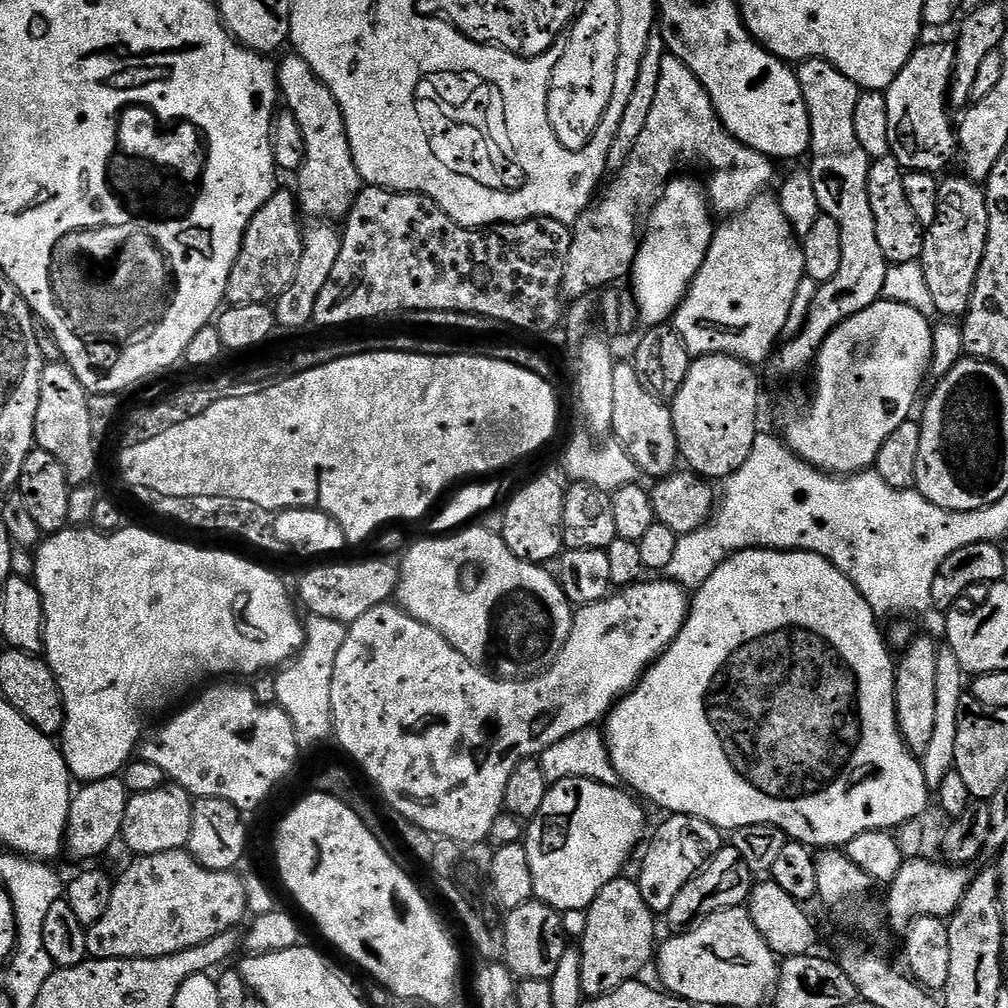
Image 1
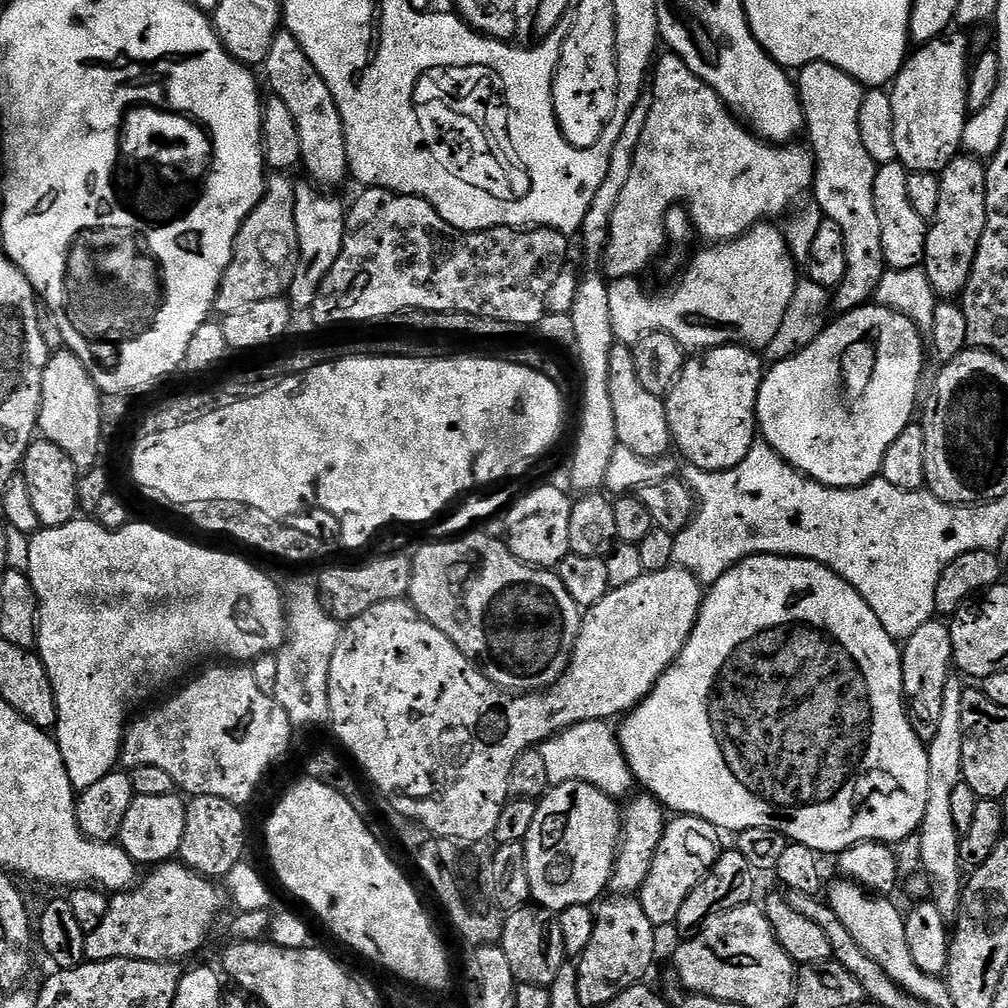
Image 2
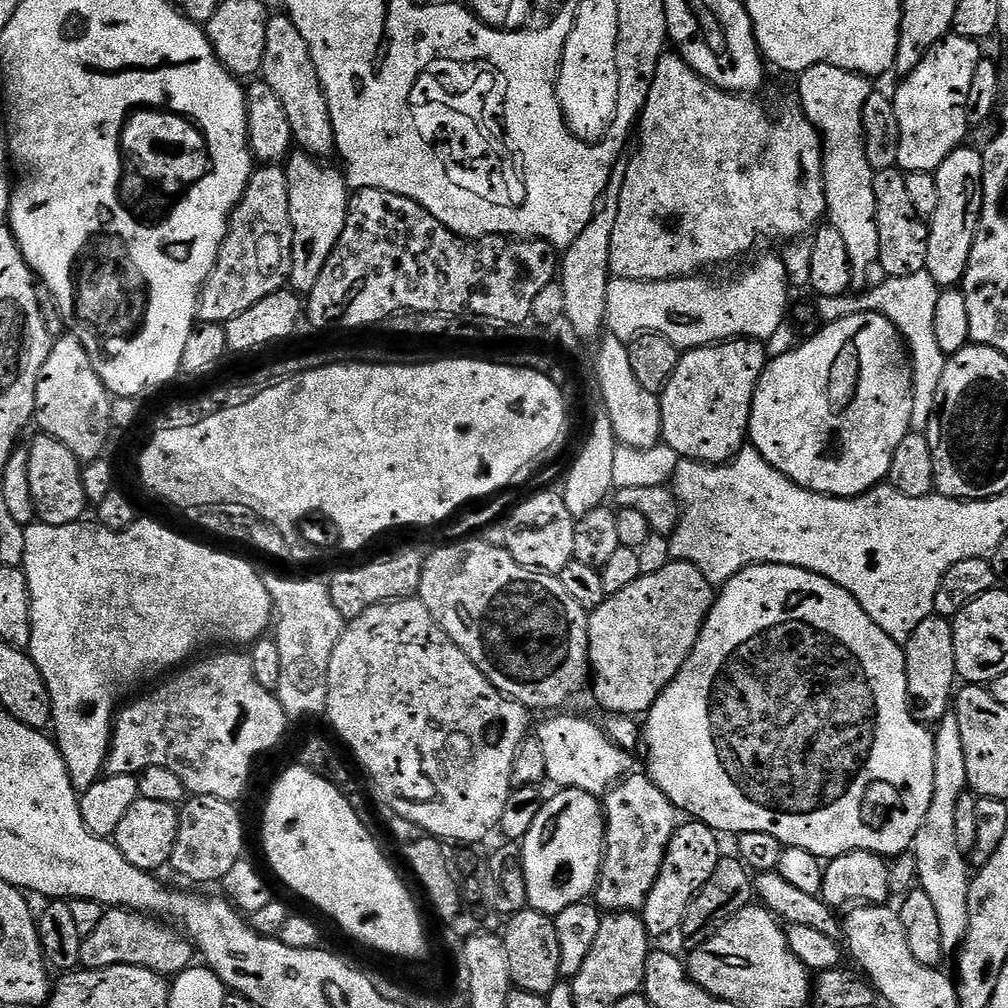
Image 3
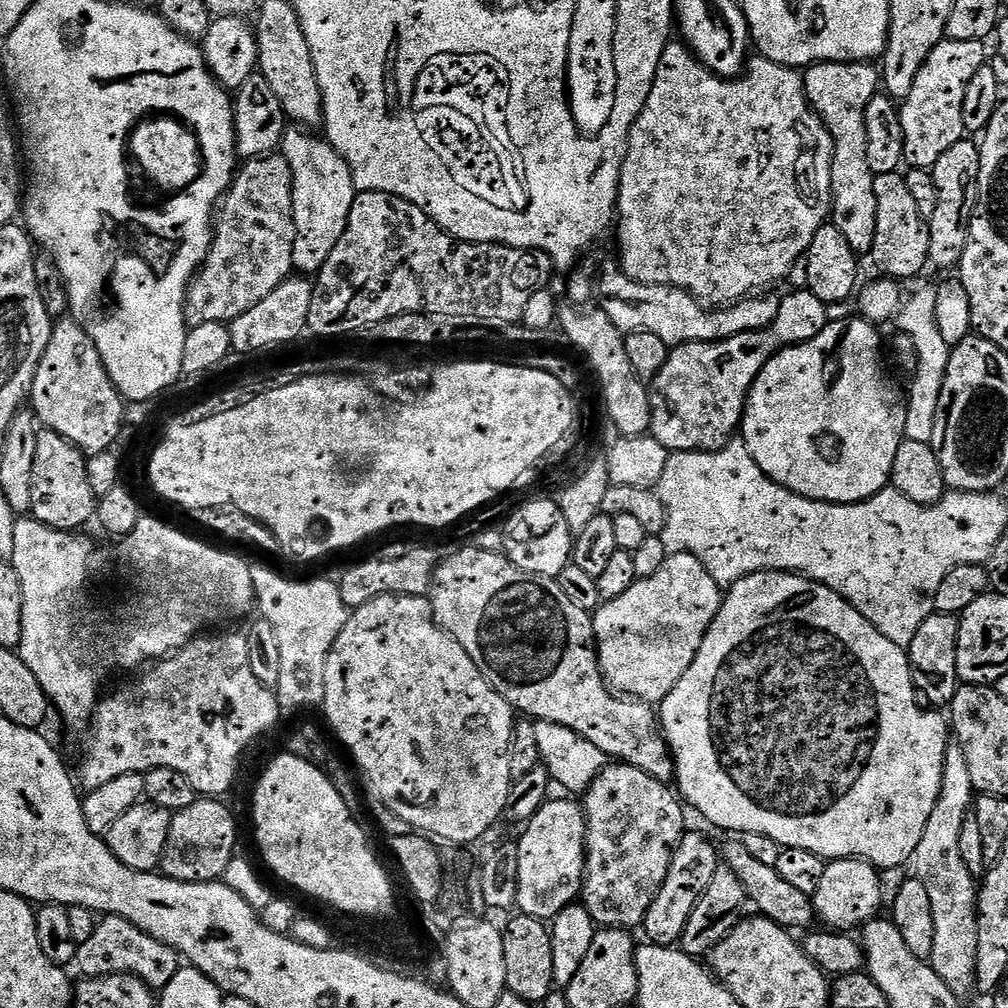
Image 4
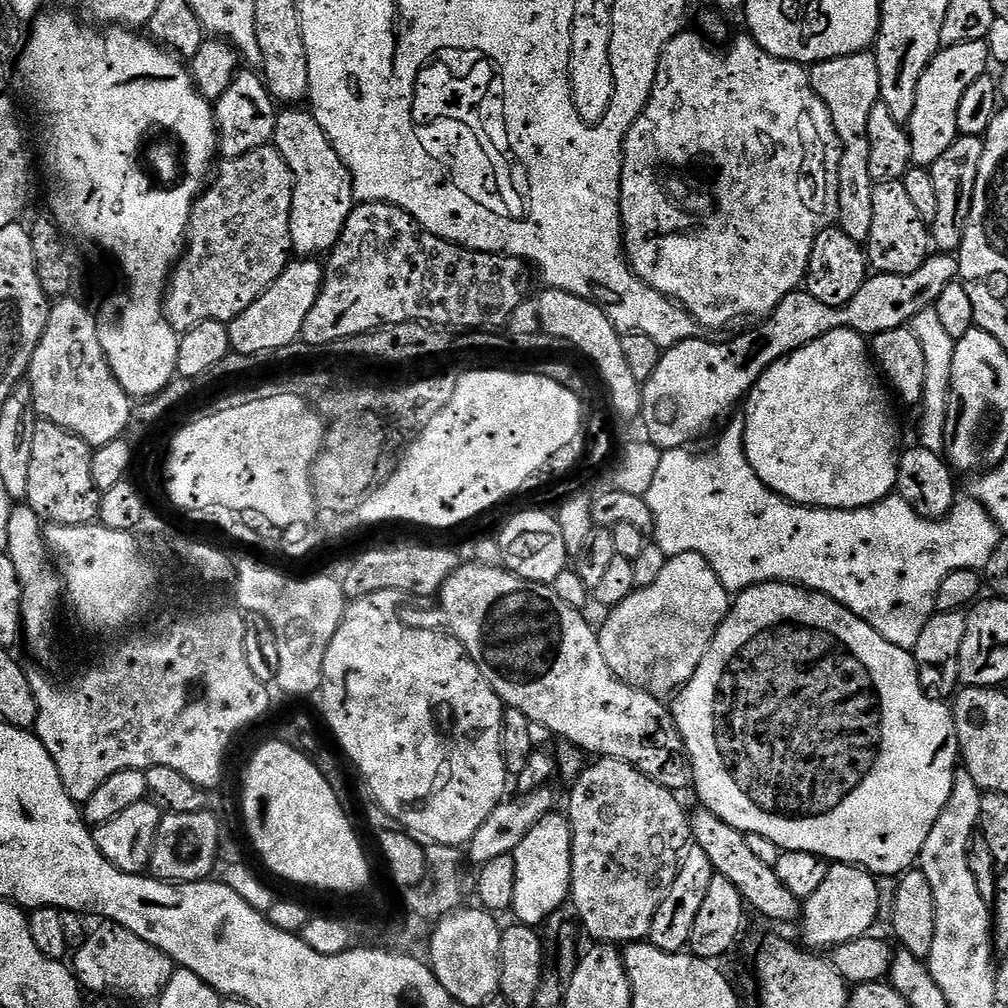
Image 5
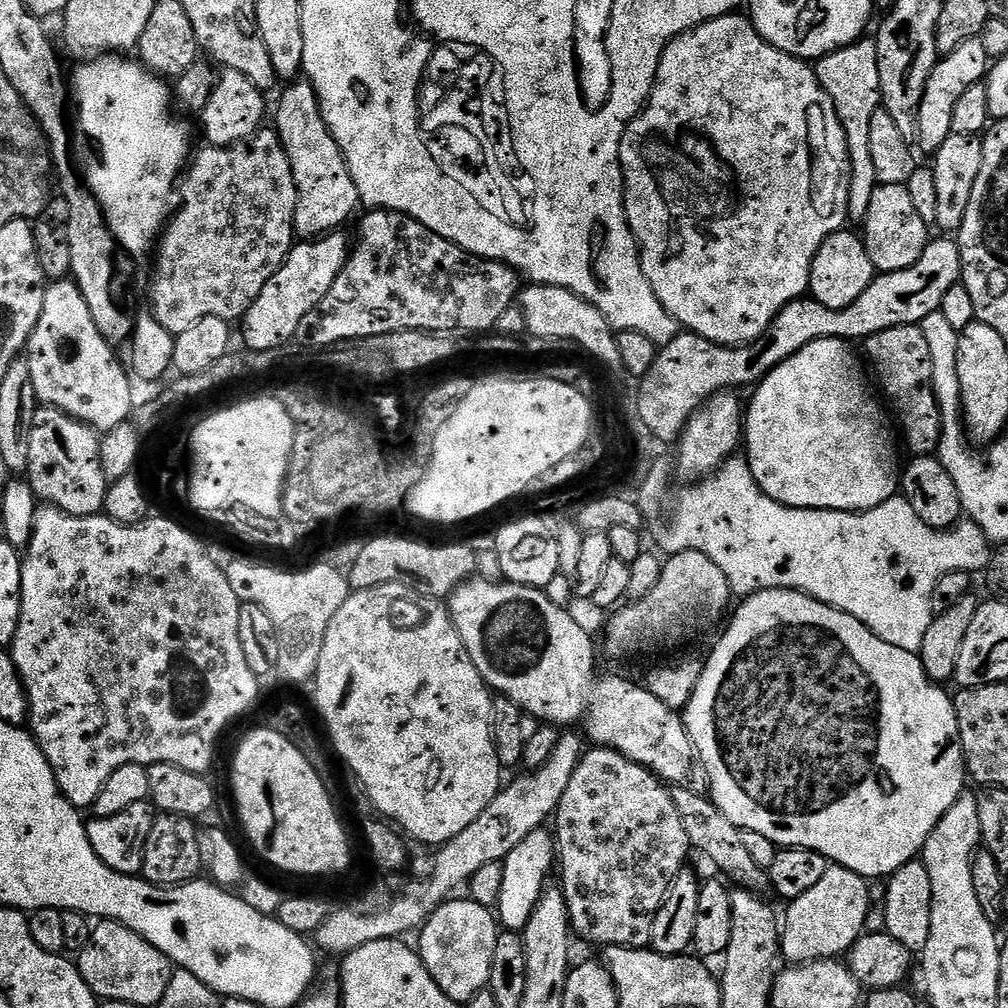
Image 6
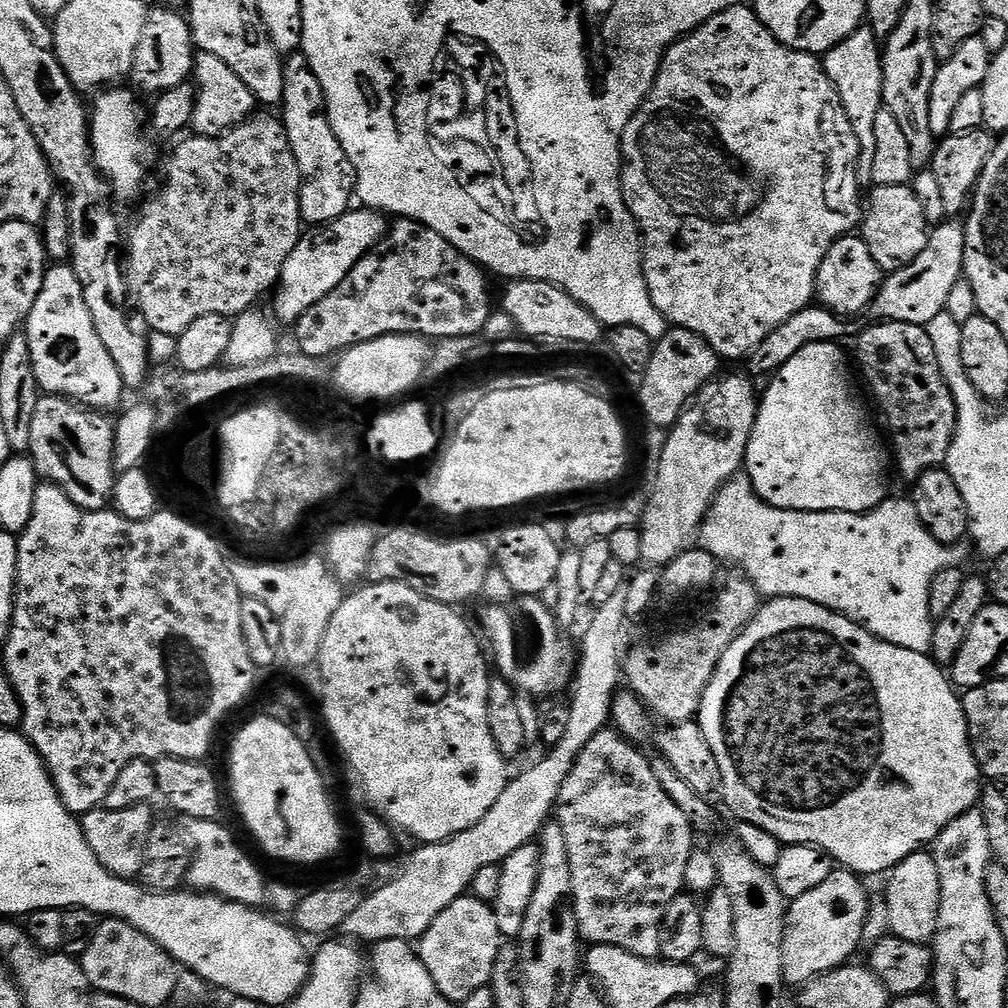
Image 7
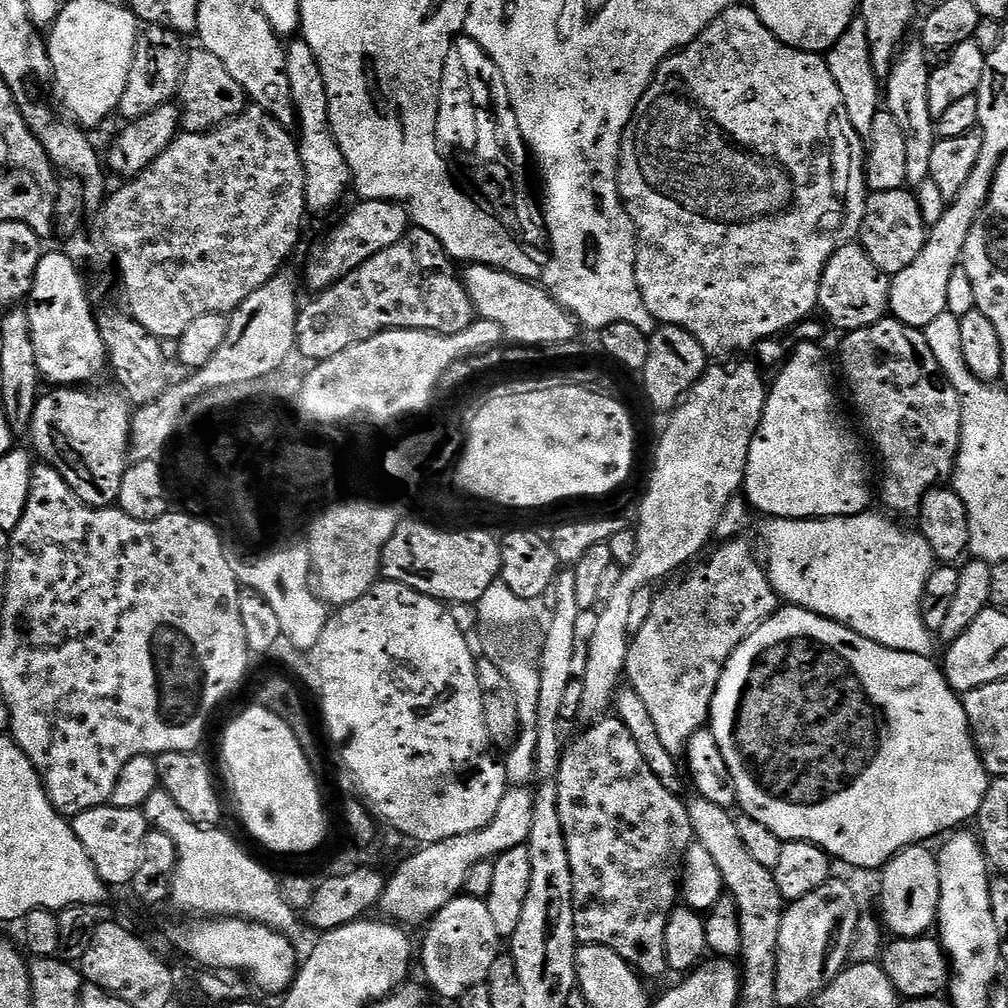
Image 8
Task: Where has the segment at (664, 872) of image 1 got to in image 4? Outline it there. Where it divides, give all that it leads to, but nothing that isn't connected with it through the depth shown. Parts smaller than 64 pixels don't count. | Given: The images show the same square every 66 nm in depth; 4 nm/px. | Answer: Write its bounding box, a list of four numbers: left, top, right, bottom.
[642,831,722,945]

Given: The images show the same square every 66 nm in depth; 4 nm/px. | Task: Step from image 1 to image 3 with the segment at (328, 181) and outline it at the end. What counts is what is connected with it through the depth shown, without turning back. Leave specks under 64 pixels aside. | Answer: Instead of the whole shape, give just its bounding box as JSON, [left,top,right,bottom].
[260,14,336,158]

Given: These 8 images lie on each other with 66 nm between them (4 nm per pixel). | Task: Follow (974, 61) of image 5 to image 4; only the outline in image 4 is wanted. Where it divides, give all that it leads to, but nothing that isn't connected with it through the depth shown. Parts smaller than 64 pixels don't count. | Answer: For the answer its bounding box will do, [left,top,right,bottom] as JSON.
[899,38,986,169]

